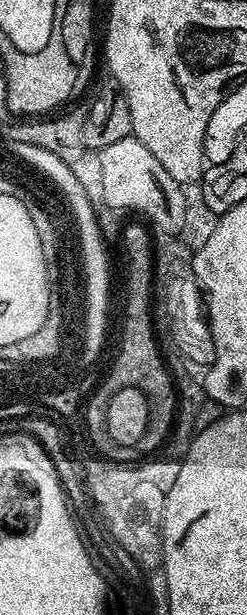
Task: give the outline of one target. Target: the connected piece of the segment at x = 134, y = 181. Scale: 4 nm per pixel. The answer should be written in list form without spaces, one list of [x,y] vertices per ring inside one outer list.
[[[136,138],[117,140],[105,150],[99,151],[98,169],[102,172],[102,196],[103,205],[117,212],[133,210],[141,214],[141,219],[153,222],[161,235],[179,235],[182,228],[182,220],[186,211],[186,200],[183,198],[183,185],[158,160],[146,144],[142,144]]]

